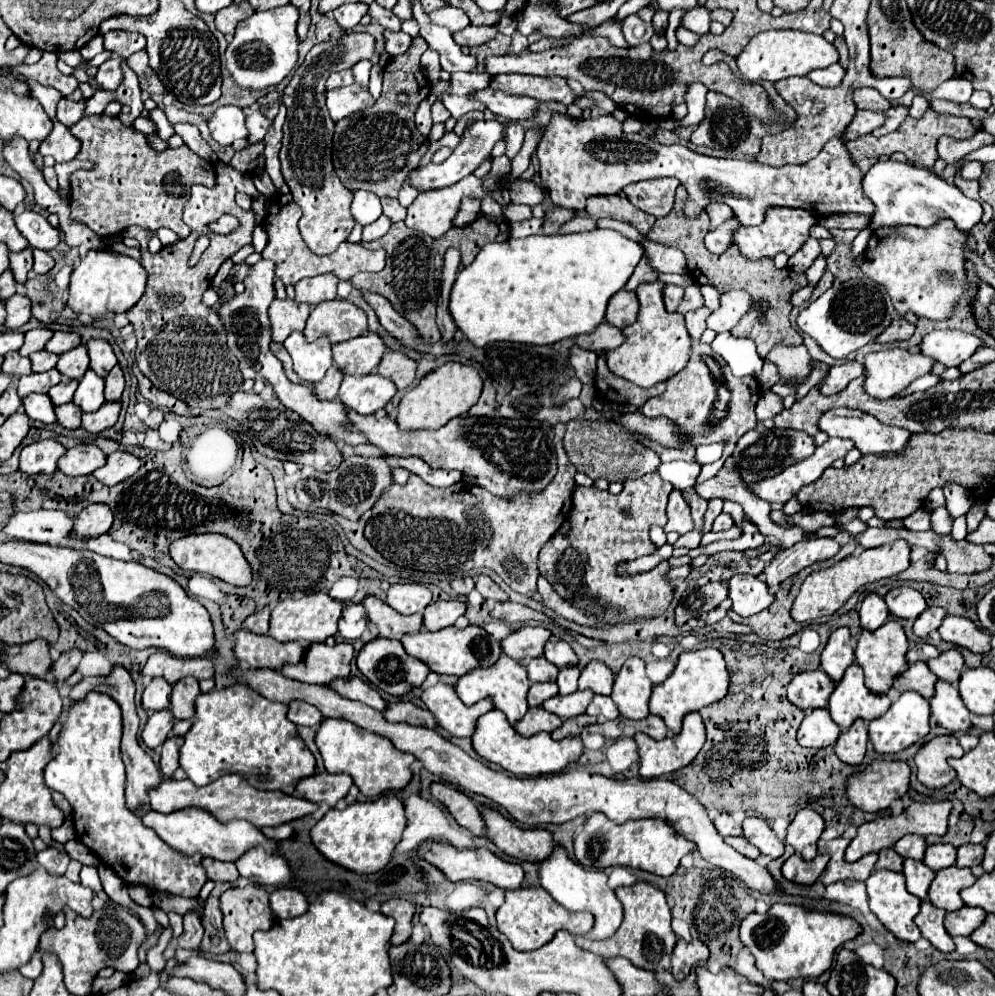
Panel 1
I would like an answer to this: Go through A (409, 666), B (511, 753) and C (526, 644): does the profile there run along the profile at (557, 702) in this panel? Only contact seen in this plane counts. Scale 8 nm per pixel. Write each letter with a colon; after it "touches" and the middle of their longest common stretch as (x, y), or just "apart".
A: apart
B: apart
C: apart

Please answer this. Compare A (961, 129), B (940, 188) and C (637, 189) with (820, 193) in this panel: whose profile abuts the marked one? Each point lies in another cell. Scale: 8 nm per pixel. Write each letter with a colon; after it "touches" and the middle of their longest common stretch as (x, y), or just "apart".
A: touches (848, 153)
B: touches (867, 196)
C: touches (652, 178)

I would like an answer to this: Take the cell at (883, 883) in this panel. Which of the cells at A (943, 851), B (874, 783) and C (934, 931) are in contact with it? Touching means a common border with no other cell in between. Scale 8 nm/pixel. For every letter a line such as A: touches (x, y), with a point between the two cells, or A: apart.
A: apart
B: apart
C: touches (915, 922)

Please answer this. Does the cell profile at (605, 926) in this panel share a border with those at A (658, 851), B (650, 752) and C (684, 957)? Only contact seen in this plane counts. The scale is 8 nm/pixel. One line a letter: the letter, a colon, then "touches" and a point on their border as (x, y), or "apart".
A: touches (587, 866)
B: apart
C: apart

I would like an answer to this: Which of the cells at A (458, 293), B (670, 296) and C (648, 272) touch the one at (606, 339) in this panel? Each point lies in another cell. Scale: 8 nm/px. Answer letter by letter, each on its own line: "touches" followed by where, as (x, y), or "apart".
A: touches (590, 331)
B: apart
C: apart

